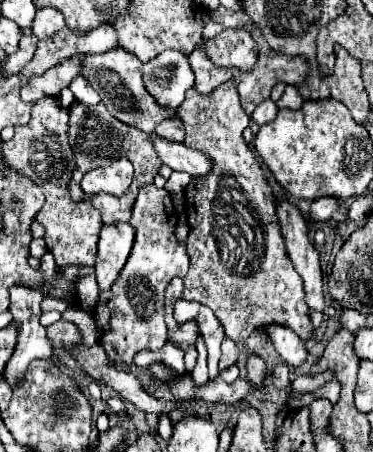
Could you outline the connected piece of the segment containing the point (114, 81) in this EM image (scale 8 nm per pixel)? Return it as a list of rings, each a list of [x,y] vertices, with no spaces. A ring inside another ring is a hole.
[[[114,48],[114,50],[108,50],[106,54],[86,56],[86,66],[82,66],[82,76],[100,94],[102,104],[110,110],[110,114],[114,114],[120,122],[124,122],[128,126],[134,126],[146,134],[152,134],[158,122],[162,122],[170,116],[176,116],[176,112],[170,108],[158,106],[154,102],[154,98],[142,86],[142,70],[140,68],[142,68],[142,62],[134,54],[128,54],[122,48]]]

